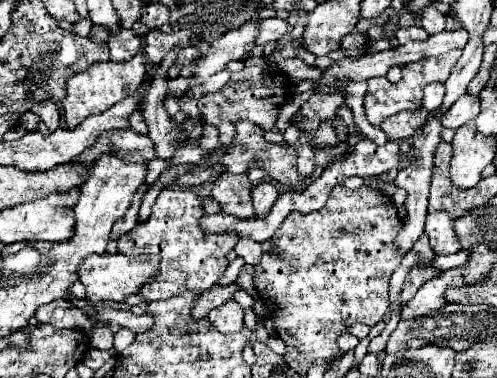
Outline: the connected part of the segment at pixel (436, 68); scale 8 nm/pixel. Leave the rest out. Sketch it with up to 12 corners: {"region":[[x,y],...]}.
{"region":[[462,49],[402,67],[402,81],[368,81],[366,117],[418,109],[426,85],[450,77]]}

